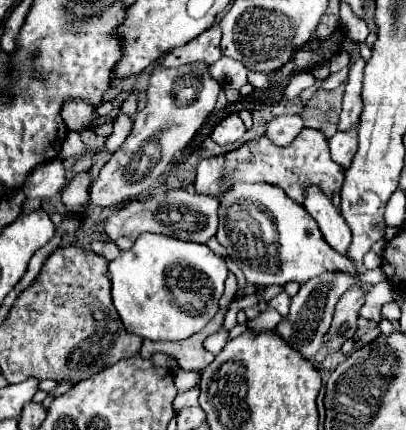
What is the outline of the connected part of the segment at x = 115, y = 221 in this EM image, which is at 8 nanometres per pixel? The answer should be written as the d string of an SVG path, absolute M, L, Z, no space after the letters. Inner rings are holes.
M185 189L177 191L167 191L159 197L149 197L149 199L137 199L127 203L125 207L113 211L105 225L103 231L107 239L111 239L121 251L131 249L135 239L141 233L159 233L159 235L169 235L181 241L195 241L195 243L207 243L217 231L217 199L209 195L199 195L199 193L187 193Z

